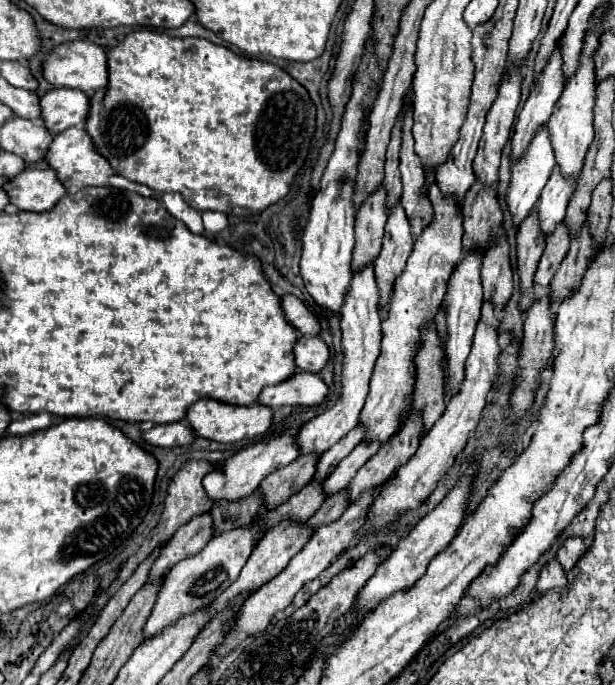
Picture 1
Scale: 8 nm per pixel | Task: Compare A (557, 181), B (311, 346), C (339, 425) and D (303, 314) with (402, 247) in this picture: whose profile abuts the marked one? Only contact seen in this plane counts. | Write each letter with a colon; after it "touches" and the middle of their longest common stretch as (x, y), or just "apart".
A: apart
B: apart
C: touches (377, 288)
D: apart

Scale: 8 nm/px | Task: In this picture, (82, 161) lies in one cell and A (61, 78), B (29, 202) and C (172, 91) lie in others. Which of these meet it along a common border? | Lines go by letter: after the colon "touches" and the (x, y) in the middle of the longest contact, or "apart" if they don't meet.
A: apart
B: touches (60, 179)
C: touches (98, 149)

